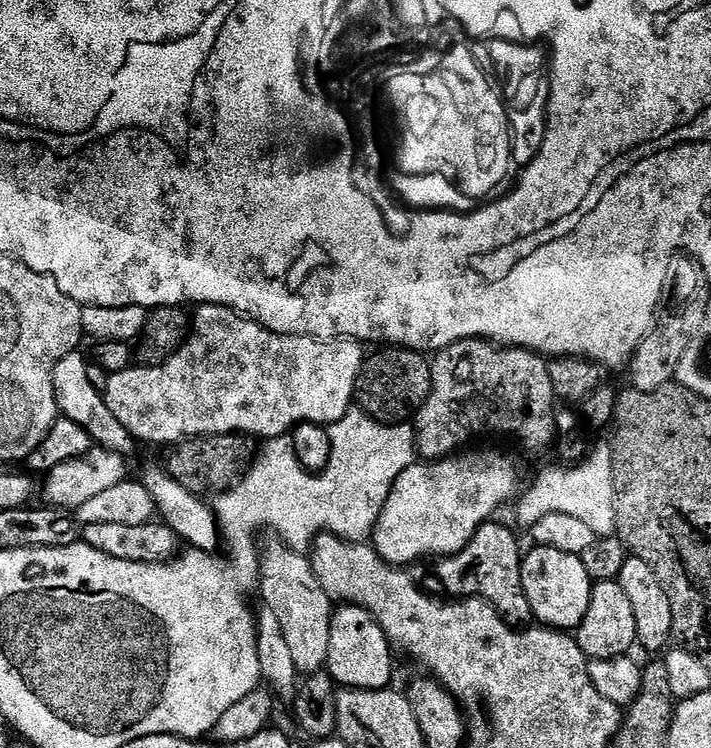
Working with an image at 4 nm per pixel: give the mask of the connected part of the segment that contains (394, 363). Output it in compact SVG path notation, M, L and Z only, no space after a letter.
M385 347L377 356L369 355L360 370L355 403L372 419L381 422L404 422L415 417L432 393L432 360L411 348Z

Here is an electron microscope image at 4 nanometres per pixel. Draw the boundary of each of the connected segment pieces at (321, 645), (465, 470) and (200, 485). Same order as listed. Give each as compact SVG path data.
M279 539L272 540L263 545L261 553L260 591L263 603L278 618L297 671L319 673L327 665L334 602L313 574L311 559Z
M467 452L453 454L435 462L415 462L393 482L392 492L385 501L370 539L377 554L388 564L408 566L404 564L412 564L423 556L451 558L468 545L482 525L495 517L492 515L499 510L500 504L506 503L512 495L517 495L516 483L520 476L510 457L500 452Z
M243 434L197 436L181 440L179 444L169 447L167 452L166 471L170 478L196 496L212 498L221 492L229 492L248 473L257 457L258 444L253 437Z

